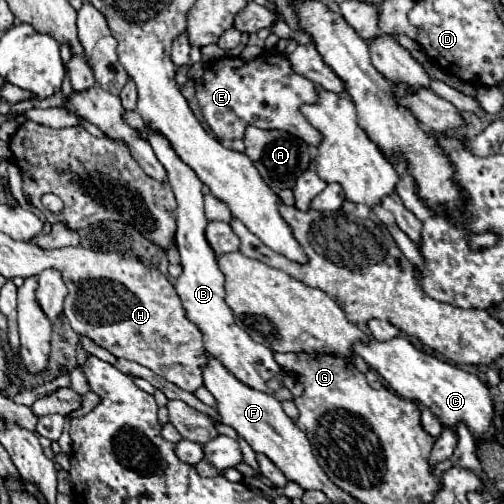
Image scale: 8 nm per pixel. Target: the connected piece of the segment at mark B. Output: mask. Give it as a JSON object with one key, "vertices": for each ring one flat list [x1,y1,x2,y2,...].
{"vertices":[[148,131,148,141,158,161,166,169,168,185,172,187,178,203,176,243,182,255,182,275,176,279,176,293,186,311,186,319,200,329,204,347,208,347,208,351,212,351,212,355,216,355,228,367,228,371,232,371,242,383,248,383,248,387,264,393,272,393,268,391,266,381,280,371,280,365,274,361,272,351,268,347,254,343,250,335,236,325,232,309,226,305,224,298,225,276,218,269,212,251,208,251,208,243,204,243,204,223,208,221,204,217,204,205,202,205,202,183,200,179,196,179,196,173,186,163,180,163,180,159,176,159,176,153,172,151,172,147,168,147,168,143,164,143,164,139,160,139,160,135,152,135]]}

